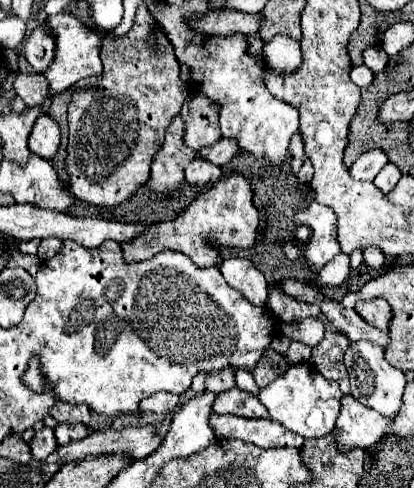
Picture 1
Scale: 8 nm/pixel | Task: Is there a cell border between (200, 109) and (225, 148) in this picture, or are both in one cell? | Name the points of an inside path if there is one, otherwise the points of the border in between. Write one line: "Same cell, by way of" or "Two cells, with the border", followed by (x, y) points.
Two cells, with the border (197, 152), (204, 150), (206, 147), (211, 147), (214, 143), (216, 143), (216, 141), (219, 141), (225, 134)

